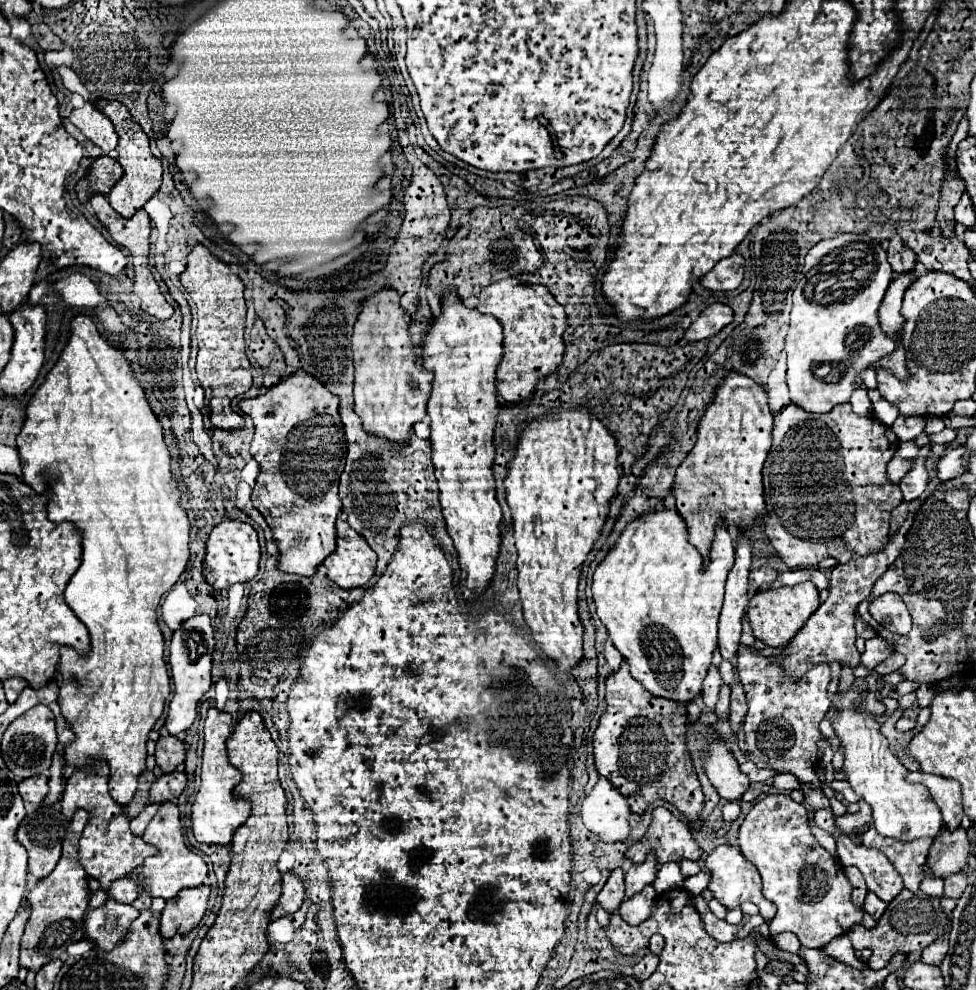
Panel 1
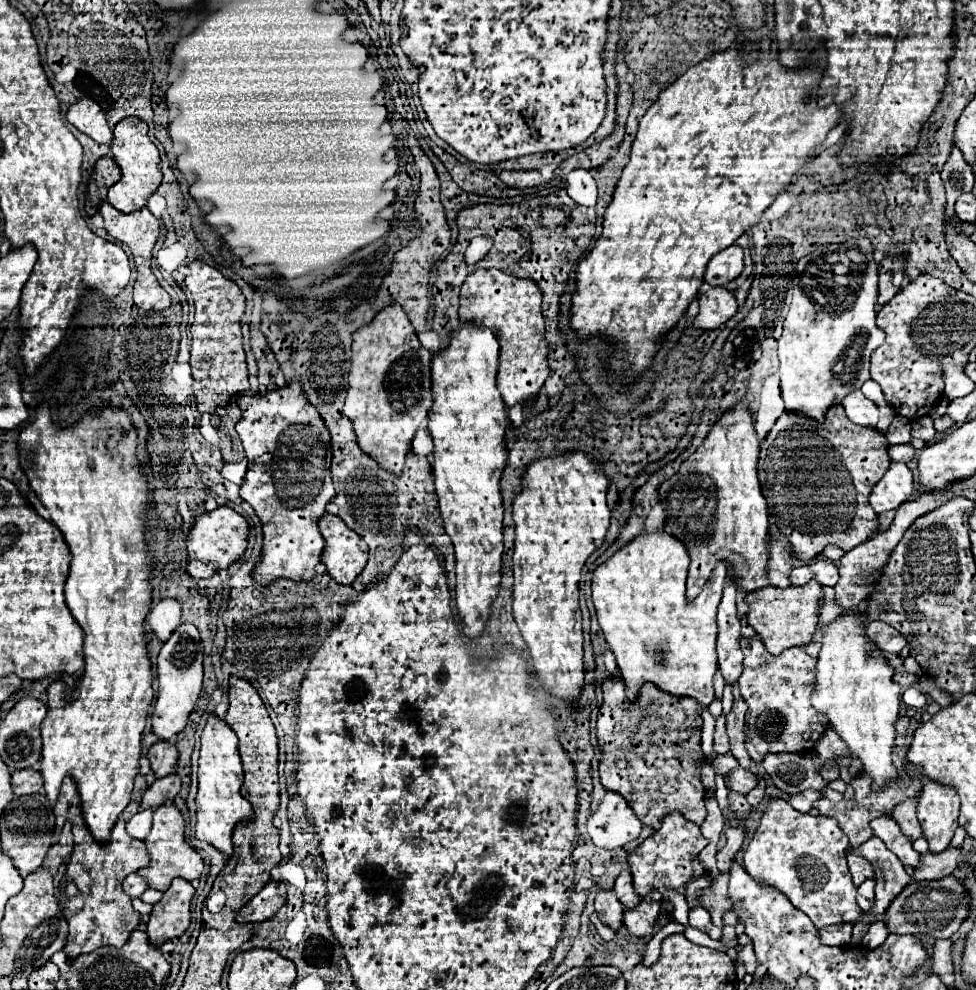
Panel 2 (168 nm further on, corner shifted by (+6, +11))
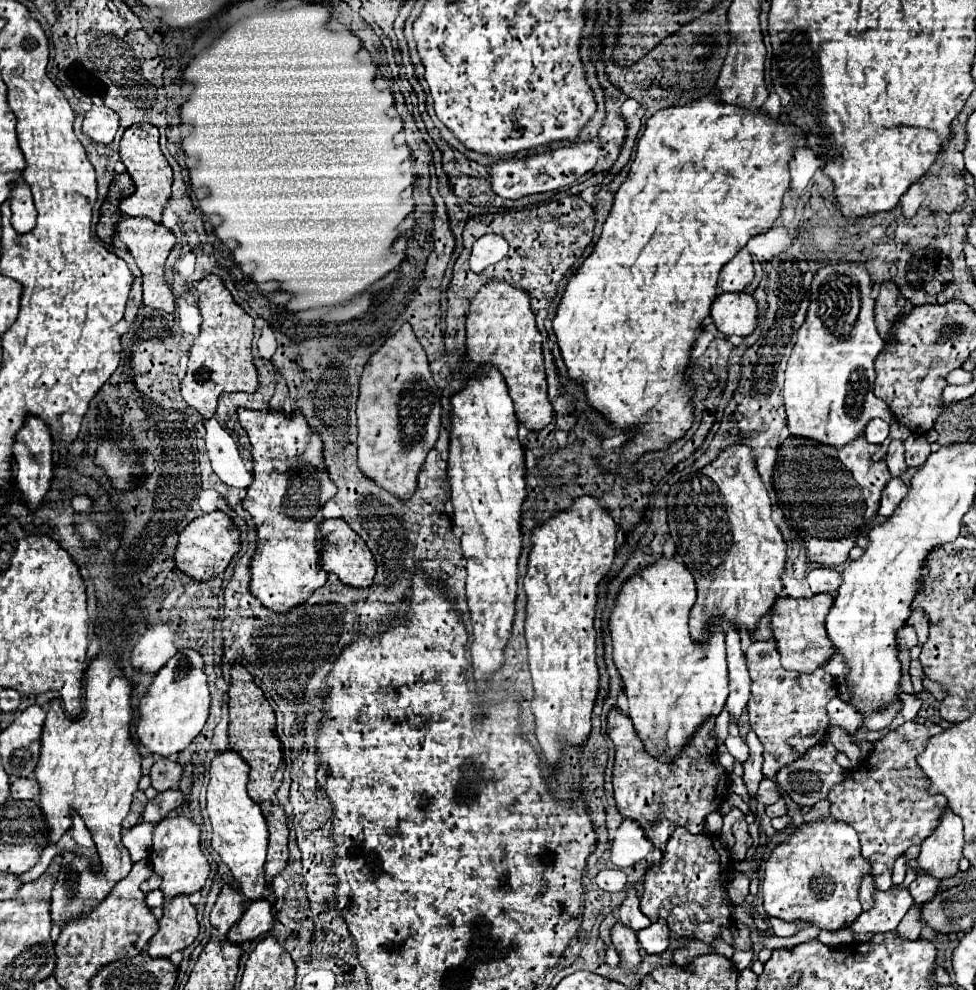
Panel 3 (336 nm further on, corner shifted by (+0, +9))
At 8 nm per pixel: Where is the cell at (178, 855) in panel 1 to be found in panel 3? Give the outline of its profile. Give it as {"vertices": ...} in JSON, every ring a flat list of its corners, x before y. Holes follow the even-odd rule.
{"vertices":[[166,817,154,829,154,845,150,853,152,869,162,877,160,891,164,899,172,899,176,895,192,895,200,891,210,875,210,863,200,849,200,827,186,817]]}

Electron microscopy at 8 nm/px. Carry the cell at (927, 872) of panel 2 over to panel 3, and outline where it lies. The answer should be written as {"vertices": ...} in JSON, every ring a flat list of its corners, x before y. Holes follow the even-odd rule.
{"vertices":[[920,873,916,877,916,881,910,883,908,891,914,897,914,903,922,905,922,903,928,903,936,895,938,885,940,885,940,881,934,881,934,877,926,877,924,873]]}

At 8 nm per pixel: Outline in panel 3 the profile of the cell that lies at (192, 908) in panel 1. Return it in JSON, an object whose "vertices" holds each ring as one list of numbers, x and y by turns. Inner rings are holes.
{"vertices":[[174,897,162,905,164,917,158,921,158,931,150,939,150,957,170,957,174,951,182,951,194,943,198,935,196,907,190,905,188,897]]}

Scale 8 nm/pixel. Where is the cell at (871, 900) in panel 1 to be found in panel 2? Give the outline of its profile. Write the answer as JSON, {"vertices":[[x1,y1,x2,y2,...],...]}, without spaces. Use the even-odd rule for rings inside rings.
{"vertices":[[866,879,858,887,858,905,862,911,868,911,874,903,874,879]]}

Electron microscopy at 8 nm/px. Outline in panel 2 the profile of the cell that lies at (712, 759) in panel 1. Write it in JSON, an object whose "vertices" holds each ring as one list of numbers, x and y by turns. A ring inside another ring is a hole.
{"vertices":[[736,767,726,775,726,787,732,791,738,791,742,795,746,795,752,787,756,787,756,783,758,783,756,775,742,767]]}

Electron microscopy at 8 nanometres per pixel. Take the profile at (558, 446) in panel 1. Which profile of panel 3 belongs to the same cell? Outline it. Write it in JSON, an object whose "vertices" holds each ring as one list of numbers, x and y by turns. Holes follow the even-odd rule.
{"vertices":[[580,497,566,513,558,513,546,525,538,525,532,533,532,553,528,557,528,575,524,579,524,589,528,597,526,609,526,643,528,661,534,683,532,713,536,719,536,739,540,749,550,763,556,767,562,759,566,747,580,747,590,735,590,719,594,701,600,689,600,675,596,665,596,597,598,583,606,577,616,555,616,525,606,509,598,505,594,497]]}

